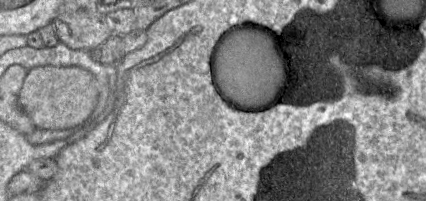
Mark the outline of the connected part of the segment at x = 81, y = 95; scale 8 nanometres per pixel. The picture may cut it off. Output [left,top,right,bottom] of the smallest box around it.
[18,66,99,129]

